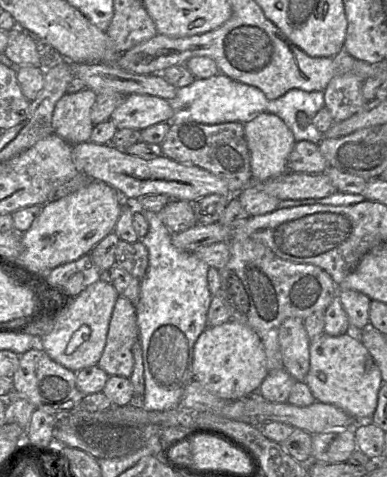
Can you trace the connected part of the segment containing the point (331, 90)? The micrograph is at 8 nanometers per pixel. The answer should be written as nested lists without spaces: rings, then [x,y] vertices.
[[[343,74],[328,83],[324,90],[324,102],[333,122],[348,119],[366,105],[362,94],[362,85],[366,79],[354,74]]]

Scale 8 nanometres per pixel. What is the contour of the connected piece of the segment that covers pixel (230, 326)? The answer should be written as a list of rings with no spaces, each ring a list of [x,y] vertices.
[[[233,320],[207,327],[202,332],[194,345],[192,367],[194,380],[224,400],[237,400],[255,394],[269,374],[259,336],[251,328]]]

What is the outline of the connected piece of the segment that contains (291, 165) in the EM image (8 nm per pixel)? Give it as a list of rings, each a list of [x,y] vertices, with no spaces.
[[[308,141],[296,142],[287,160],[288,172],[321,174],[327,167],[318,144]]]

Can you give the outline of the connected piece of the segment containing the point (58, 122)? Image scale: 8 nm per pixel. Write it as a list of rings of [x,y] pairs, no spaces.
[[[89,88],[66,93],[54,108],[53,133],[72,145],[88,142],[95,126],[90,114],[96,98],[97,94]]]

